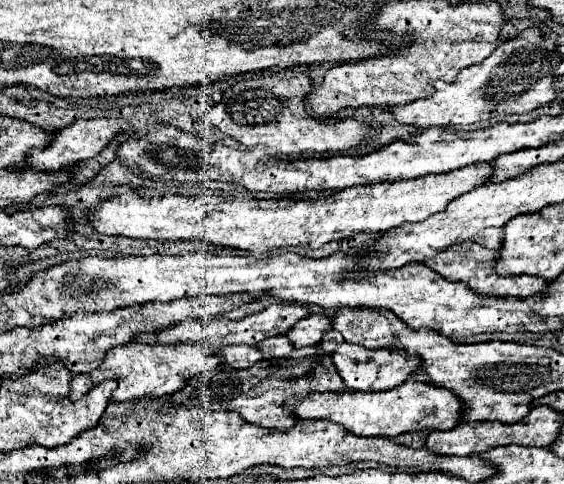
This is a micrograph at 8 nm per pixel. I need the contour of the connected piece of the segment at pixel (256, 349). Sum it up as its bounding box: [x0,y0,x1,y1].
[222,345,264,369]

